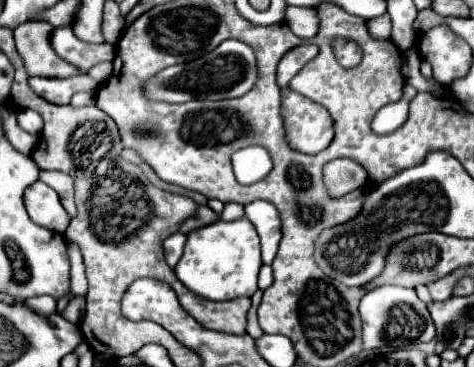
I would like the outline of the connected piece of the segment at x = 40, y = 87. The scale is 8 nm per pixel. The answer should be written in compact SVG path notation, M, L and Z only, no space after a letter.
M81 74L81 76L65 78L65 80L59 80L59 78L29 78L29 86L33 88L35 94L41 94L41 98L45 98L47 102L63 106L63 104L69 104L69 100L75 92L81 92L81 90L91 92L97 86L97 82L93 78L89 78L87 74Z

